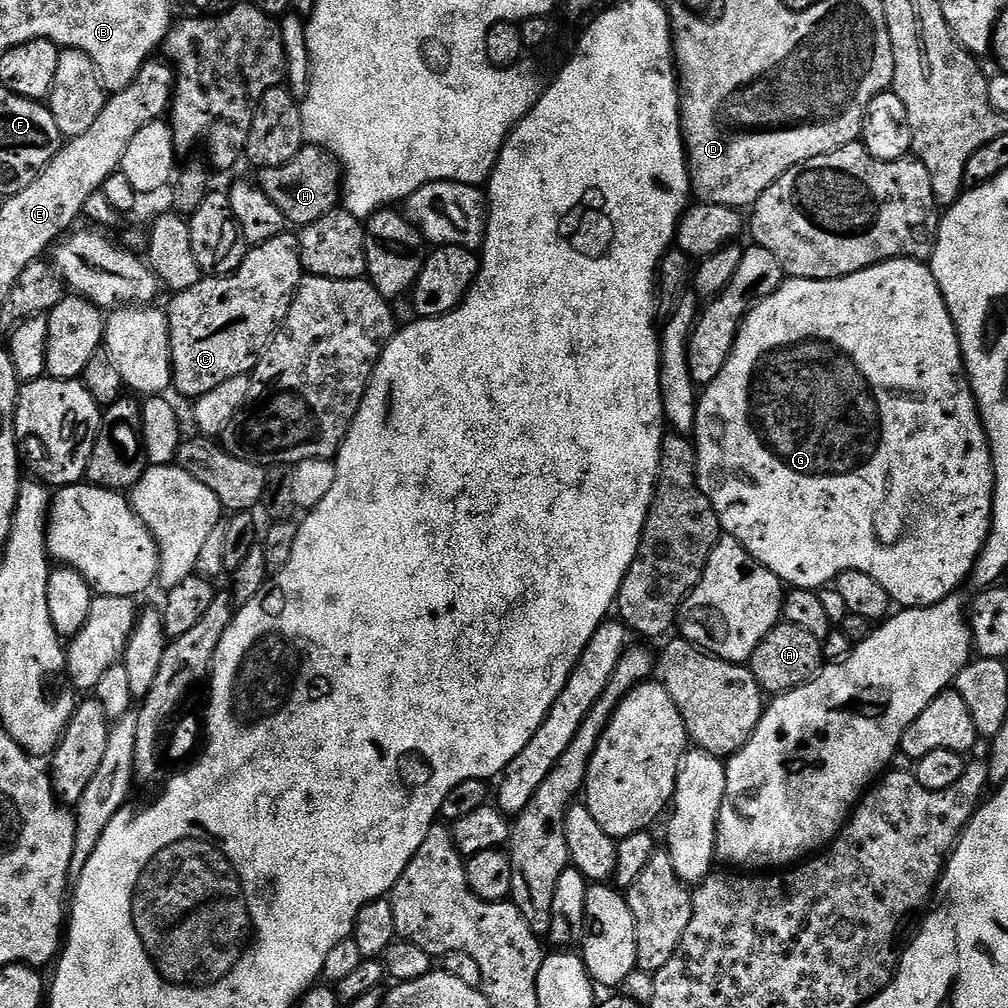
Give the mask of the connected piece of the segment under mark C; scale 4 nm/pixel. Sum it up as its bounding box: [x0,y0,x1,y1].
[167,231,306,398]

